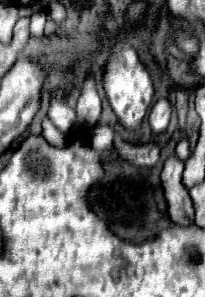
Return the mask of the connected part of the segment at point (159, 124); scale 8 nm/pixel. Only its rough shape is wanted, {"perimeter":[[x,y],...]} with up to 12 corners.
{"perimeter":[[159,98],[149,112],[153,134],[167,130],[171,102]]}

